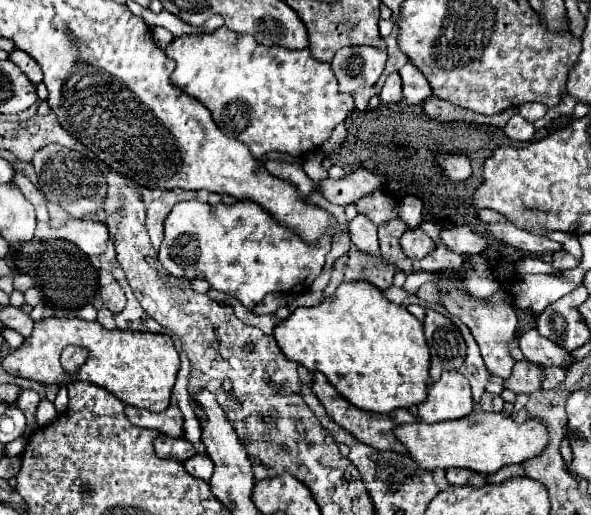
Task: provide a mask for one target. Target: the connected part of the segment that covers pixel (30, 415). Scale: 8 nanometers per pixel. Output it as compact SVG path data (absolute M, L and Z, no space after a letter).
M32 389L22 391L18 401L16 401L16 407L22 409L24 415L26 415L26 435L30 435L32 431L38 429L38 423L36 423L36 407L38 407L38 403L40 403L40 397Z

